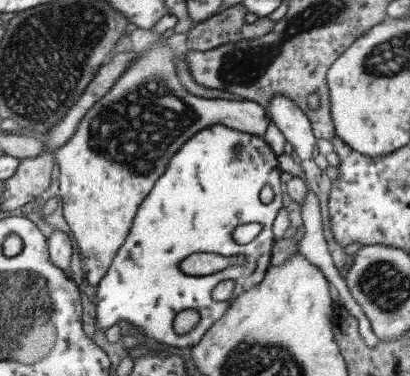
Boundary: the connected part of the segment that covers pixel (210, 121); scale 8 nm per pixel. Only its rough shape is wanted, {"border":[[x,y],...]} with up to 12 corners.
{"border":[[142,52],[56,149],[57,195],[100,285],[146,195],[218,124],[263,137],[254,100],[186,90]]}

